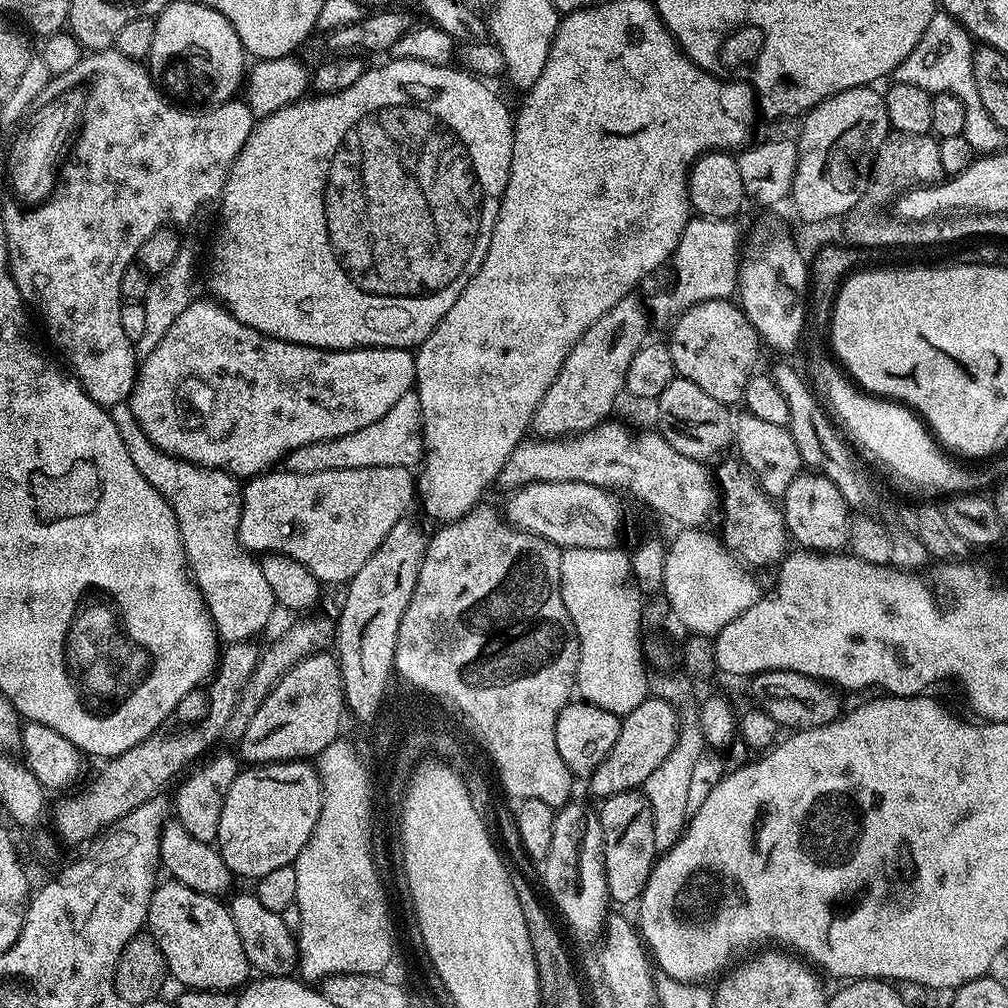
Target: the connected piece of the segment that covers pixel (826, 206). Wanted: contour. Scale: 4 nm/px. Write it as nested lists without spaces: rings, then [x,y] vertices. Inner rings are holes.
[[[872,86],[842,90],[803,113],[800,136],[795,137],[798,162],[790,204],[806,223],[820,224],[835,216],[847,217],[868,191],[872,161],[890,134],[886,102],[876,90]]]

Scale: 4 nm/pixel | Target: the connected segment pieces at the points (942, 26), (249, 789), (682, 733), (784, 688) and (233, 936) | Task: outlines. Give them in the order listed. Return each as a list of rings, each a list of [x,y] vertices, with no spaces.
[[[938,10],[930,18],[930,26],[918,38],[918,46],[910,50],[910,54],[896,67],[895,83],[922,86],[922,90],[930,93],[949,92],[966,106],[966,126],[964,137],[970,142],[973,153],[991,154],[1005,147],[1005,129],[999,128],[986,114],[986,106],[982,106],[982,98],[978,98],[978,90],[974,86],[974,70],[972,69],[973,37],[961,26],[960,21],[949,16],[947,12]]]
[[[286,760],[283,764],[245,767],[236,775],[230,790],[224,796],[222,818],[218,822],[218,834],[214,841],[222,862],[226,862],[233,877],[245,876],[249,882],[260,880],[262,874],[270,874],[270,870],[278,870],[278,866],[295,865],[298,854],[306,846],[318,822],[321,802],[320,778],[311,763]]]
[[[694,722],[681,723],[676,745],[643,784],[644,797],[650,802],[654,814],[654,842],[657,849],[673,848],[680,840],[680,833],[684,831],[690,819],[688,799],[692,796],[692,775],[696,772],[696,763],[699,762],[703,752],[706,752],[706,745],[700,727]]]
[[[774,668],[751,677],[750,684],[753,694],[756,695],[755,703],[763,712],[770,714],[770,718],[774,718],[774,722],[781,729],[799,730],[826,726],[840,719],[842,715],[841,693],[833,685],[810,678],[806,674]]]
[[[169,879],[168,884],[157,883],[152,892],[148,907],[147,931],[158,942],[168,967],[168,976],[184,984],[185,989],[201,988],[211,992],[230,992],[240,990],[249,983],[250,965],[246,958],[246,950],[242,950],[242,938],[238,938],[238,926],[234,926],[234,918],[227,907],[220,905],[215,896],[207,896],[198,890],[190,890],[190,886]]]

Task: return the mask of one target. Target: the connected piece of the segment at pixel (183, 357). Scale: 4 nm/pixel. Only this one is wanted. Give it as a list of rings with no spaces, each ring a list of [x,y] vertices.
[[[200,298],[193,299],[191,304],[174,318],[174,326],[166,330],[162,342],[154,346],[139,361],[136,373],[136,385],[132,387],[130,407],[138,426],[146,434],[146,438],[154,446],[158,446],[166,454],[177,456],[179,460],[189,460],[201,468],[223,468],[231,476],[251,478],[262,476],[265,472],[275,469],[300,446],[310,446],[310,442],[322,442],[330,438],[342,438],[342,434],[354,434],[354,430],[362,430],[362,426],[370,426],[370,422],[378,422],[402,394],[413,391],[416,382],[416,357],[407,348],[350,348],[346,352],[333,352],[326,348],[311,348],[294,342],[276,340],[272,336],[264,336],[250,326],[238,322],[228,313],[227,308],[219,303]]]

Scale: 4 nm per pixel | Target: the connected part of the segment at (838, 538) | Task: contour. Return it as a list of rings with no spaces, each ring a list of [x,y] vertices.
[[[815,470],[801,471],[790,482],[782,498],[784,524],[788,535],[796,540],[801,549],[825,554],[836,554],[848,548],[848,526],[850,523],[850,506],[844,500],[842,490],[830,482],[830,478]]]

